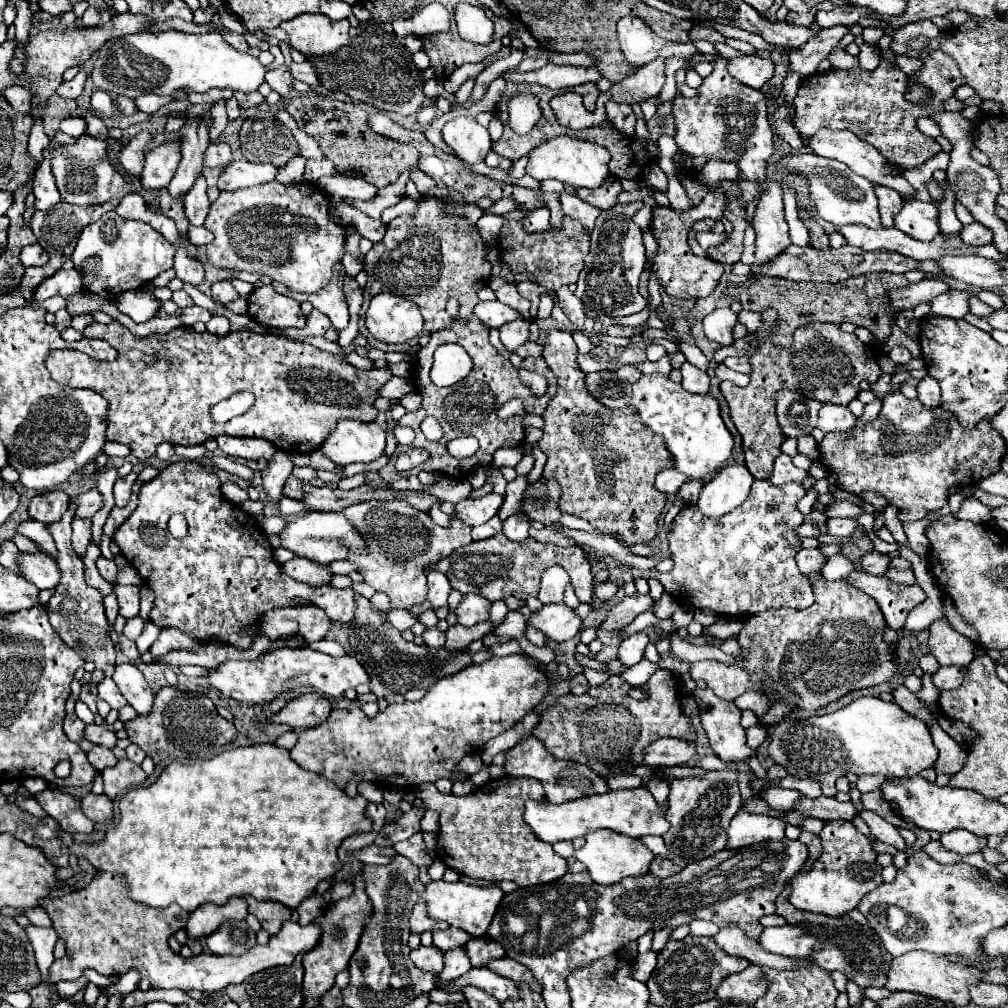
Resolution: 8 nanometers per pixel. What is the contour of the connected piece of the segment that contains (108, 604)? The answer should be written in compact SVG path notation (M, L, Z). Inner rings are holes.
M110 593L110 595L106 595L106 597L104 597L104 607L106 607L108 623L110 623L110 627L112 627L112 623L114 623L114 619L116 619L116 615L118 615L118 601L116 601L116 595L114 595L114 593Z

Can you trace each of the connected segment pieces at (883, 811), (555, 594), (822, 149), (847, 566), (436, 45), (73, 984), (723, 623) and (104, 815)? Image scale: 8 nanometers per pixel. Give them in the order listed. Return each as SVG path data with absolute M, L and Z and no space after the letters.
M870 791L862 795L862 805L864 809L870 809L874 813L878 813L882 819L886 819L888 823L892 823L894 827L908 827L908 829L916 829L912 823L906 823L902 817L898 817L892 807L888 805L888 801L884 799L882 791Z
M550 567L542 575L542 589L538 593L538 599L548 605L548 603L562 603L564 587L570 583L568 573L562 567Z
M820 129L814 137L808 139L808 143L810 143L808 147L810 147L816 155L830 157L830 159L836 159L836 161L846 163L846 165L848 165L852 171L856 171L858 175L868 177L868 181L870 181L872 185L884 185L884 187L894 189L894 191L902 197L902 201L912 201L912 199L914 199L914 195L916 195L914 187L912 187L900 173L892 175L892 171L888 171L888 163L886 163L884 155L880 155L880 151L876 151L872 145L864 143L862 139L858 139L854 133L850 133L850 131L830 131L830 129Z
M836 554L828 558L822 574L826 580L836 581L846 577L854 568L854 564L849 559L841 554Z
M452 23L452 29L448 29L448 31L432 33L428 37L424 37L422 43L424 43L422 51L430 55L430 63L436 69L438 81L444 81L460 65L478 63L486 55L492 55L496 51L494 41L488 45L476 45L476 43L464 41L456 31L456 23Z
M80 977L80 979L76 979L76 981L60 981L60 983L56 983L60 999L74 997L74 995L76 995L76 993L86 985L86 983L88 983L88 981L86 981L84 977Z
M722 617L710 627L704 628L703 632L711 635L714 639L724 641L737 636L741 628L742 622L740 620Z
M88 793L82 797L82 811L86 817L90 817L94 823L110 823L114 817L114 807L112 801L106 795L92 795Z

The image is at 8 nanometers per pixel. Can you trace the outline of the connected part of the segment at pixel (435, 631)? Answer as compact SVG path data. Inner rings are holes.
M430 627L430 629L426 629L426 633L424 633L422 637L424 637L426 645L428 645L428 647L434 647L434 649L444 647L444 641L446 641L446 635L444 635L438 627Z

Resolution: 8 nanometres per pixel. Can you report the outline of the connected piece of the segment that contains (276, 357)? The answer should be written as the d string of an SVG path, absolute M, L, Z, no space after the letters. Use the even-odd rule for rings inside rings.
M112 321L110 325L100 325L100 323L92 323L84 329L86 337L98 337L98 339L104 339L108 341L116 351L118 351L118 359L108 363L108 361L98 361L98 359L88 359L84 355L80 355L80 351L68 351L68 349L62 349L62 351L50 351L48 353L48 359L46 359L46 367L52 375L54 381L62 383L62 385L70 385L70 387L88 387L88 389L94 389L96 393L100 393L104 399L108 399L108 429L106 429L106 441L114 441L114 443L122 443L122 445L128 445L130 447L130 453L138 459L148 459L156 453L156 447L162 443L162 441L168 441L168 443L180 443L180 445L202 445L206 439L210 437L220 437L220 435L232 435L232 437L262 437L262 439L268 439L276 449L282 449L286 453L310 453L314 449L318 449L322 445L322 441L326 439L326 435L330 433L332 427L336 427L336 421L338 419L358 419L358 421L374 421L376 415L378 415L378 409L374 407L374 401L378 399L378 391L380 387L390 379L390 373L386 369L370 369L370 371L362 371L362 369L356 369L352 365L348 365L344 359L340 359L340 355L334 355L334 353L326 353L326 351L320 351L312 345L306 345L306 343L294 343L290 339L280 339L276 335L258 335L258 333L250 333L246 329L240 329L240 331L234 331L234 333L228 333L226 337L216 337L216 335L210 335L210 333L196 333L194 329L190 327L180 327L168 335L150 335L150 337L136 337L132 335L122 323L118 321ZM238 391L250 391L254 393L256 397L256 403L254 403L254 409L250 409L248 413L244 415L238 415L234 419L230 419L228 423L214 423L210 419L210 407L222 399L228 399L230 395L238 393Z

